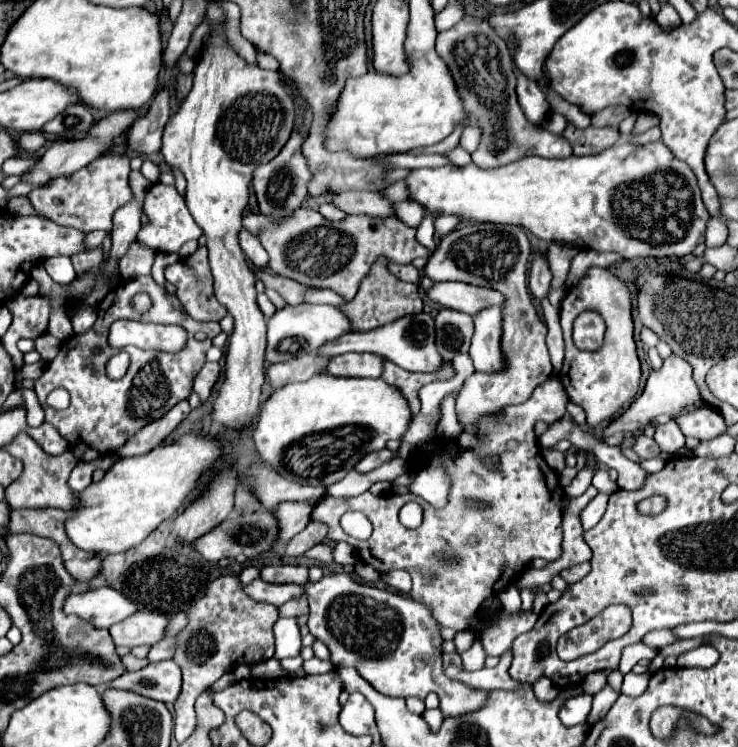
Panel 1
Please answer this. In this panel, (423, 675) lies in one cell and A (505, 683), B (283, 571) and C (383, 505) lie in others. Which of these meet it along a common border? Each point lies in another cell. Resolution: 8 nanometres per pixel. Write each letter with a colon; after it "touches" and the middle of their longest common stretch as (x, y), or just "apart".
A: touches (463, 682)
B: touches (282, 582)
C: touches (427, 605)

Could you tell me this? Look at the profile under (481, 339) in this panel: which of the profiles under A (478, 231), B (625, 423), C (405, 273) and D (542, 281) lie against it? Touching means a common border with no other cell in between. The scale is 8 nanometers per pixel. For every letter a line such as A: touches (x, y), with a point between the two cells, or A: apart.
A: touches (501, 349)
B: apart
C: apart
D: apart

